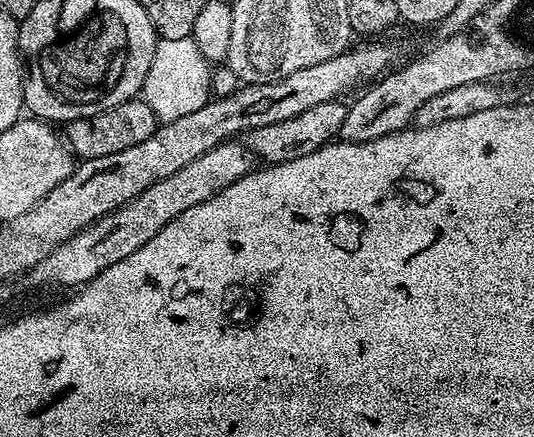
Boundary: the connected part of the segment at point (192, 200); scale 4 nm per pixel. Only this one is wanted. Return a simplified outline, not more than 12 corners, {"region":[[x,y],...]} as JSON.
{"region":[[229,139],[86,226],[23,274],[83,287],[182,211],[253,172]]}

